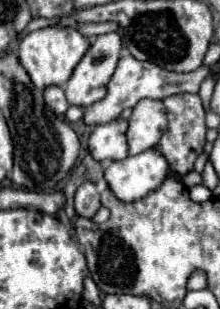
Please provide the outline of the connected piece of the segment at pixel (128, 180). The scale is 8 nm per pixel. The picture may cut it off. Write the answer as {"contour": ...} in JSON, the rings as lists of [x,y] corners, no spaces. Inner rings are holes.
{"contour":[[[151,147],[149,151],[143,151],[139,155],[129,155],[129,157],[121,159],[121,161],[113,161],[105,169],[105,179],[107,179],[109,187],[111,187],[111,191],[115,193],[115,197],[121,199],[121,201],[137,201],[137,199],[143,199],[145,195],[157,191],[157,187],[167,177],[175,177],[185,187],[195,187],[195,185],[201,183],[201,175],[197,171],[189,171],[189,175],[173,175],[173,169],[169,167],[169,161],[157,151],[157,147]]]}

